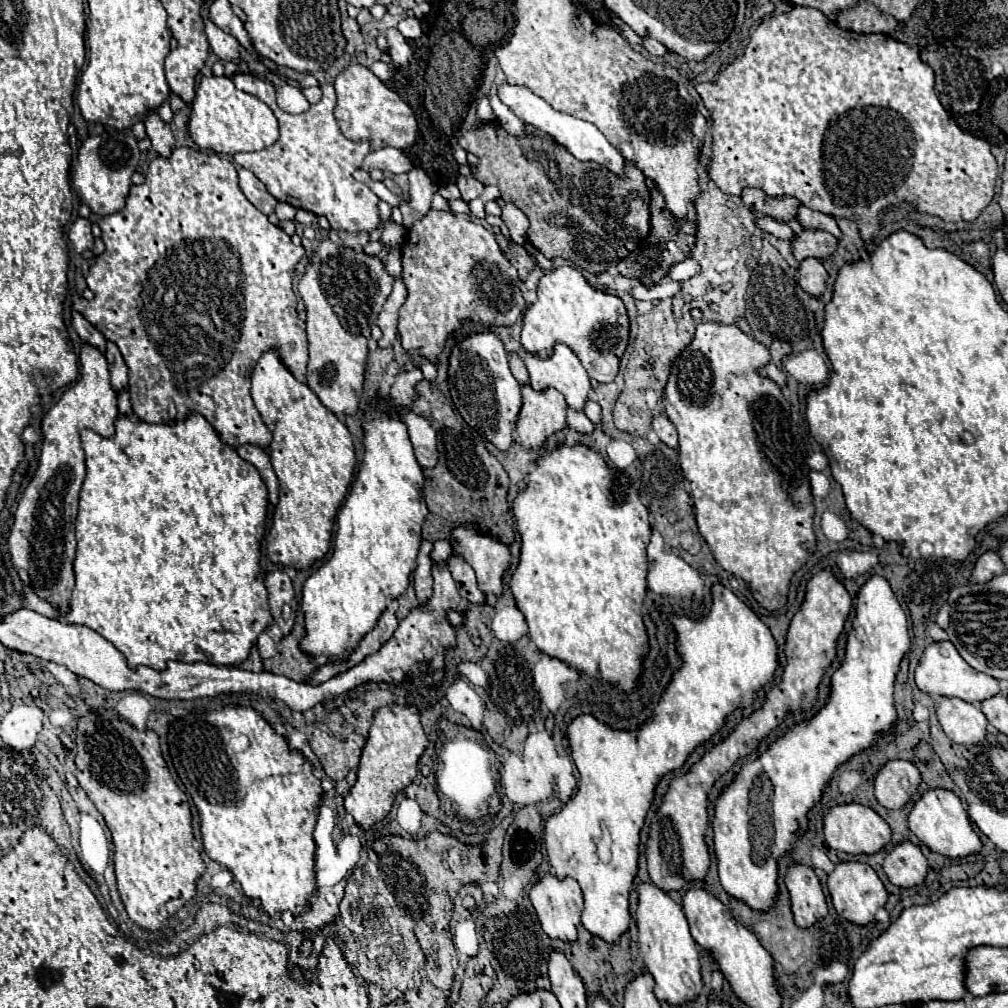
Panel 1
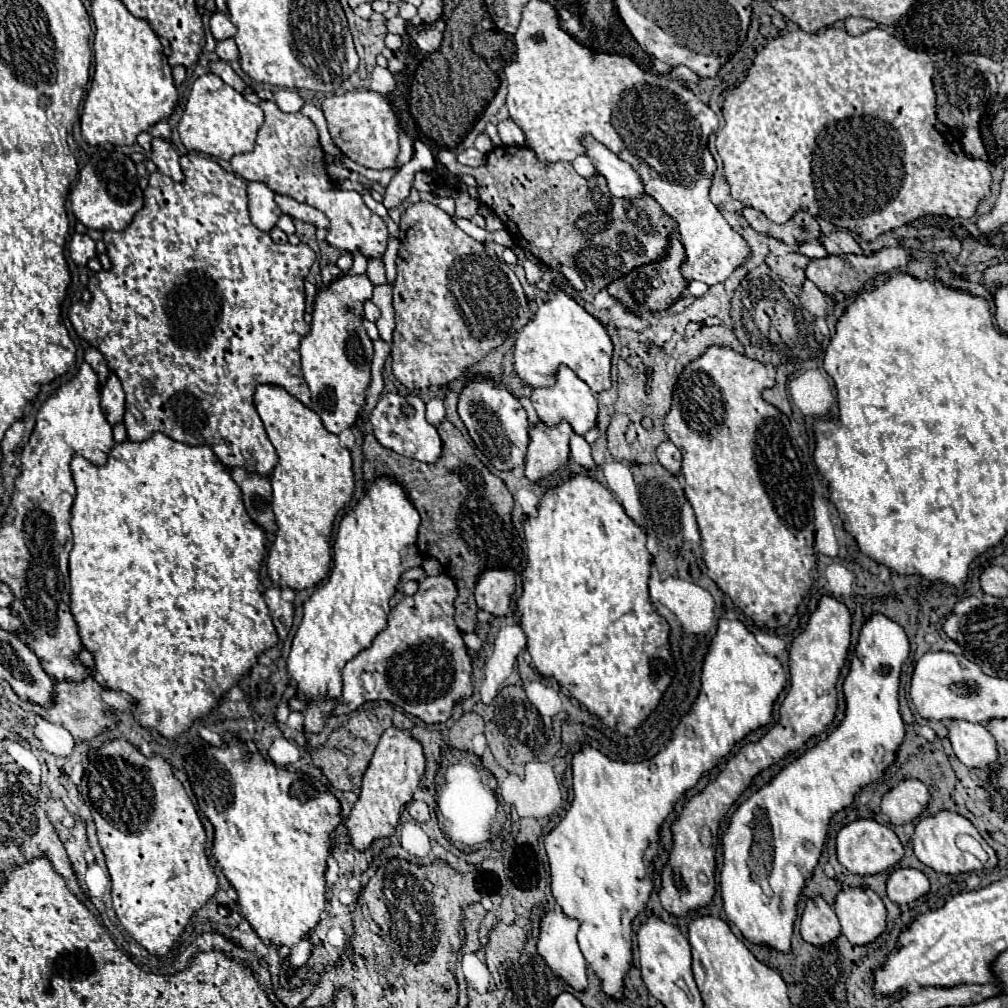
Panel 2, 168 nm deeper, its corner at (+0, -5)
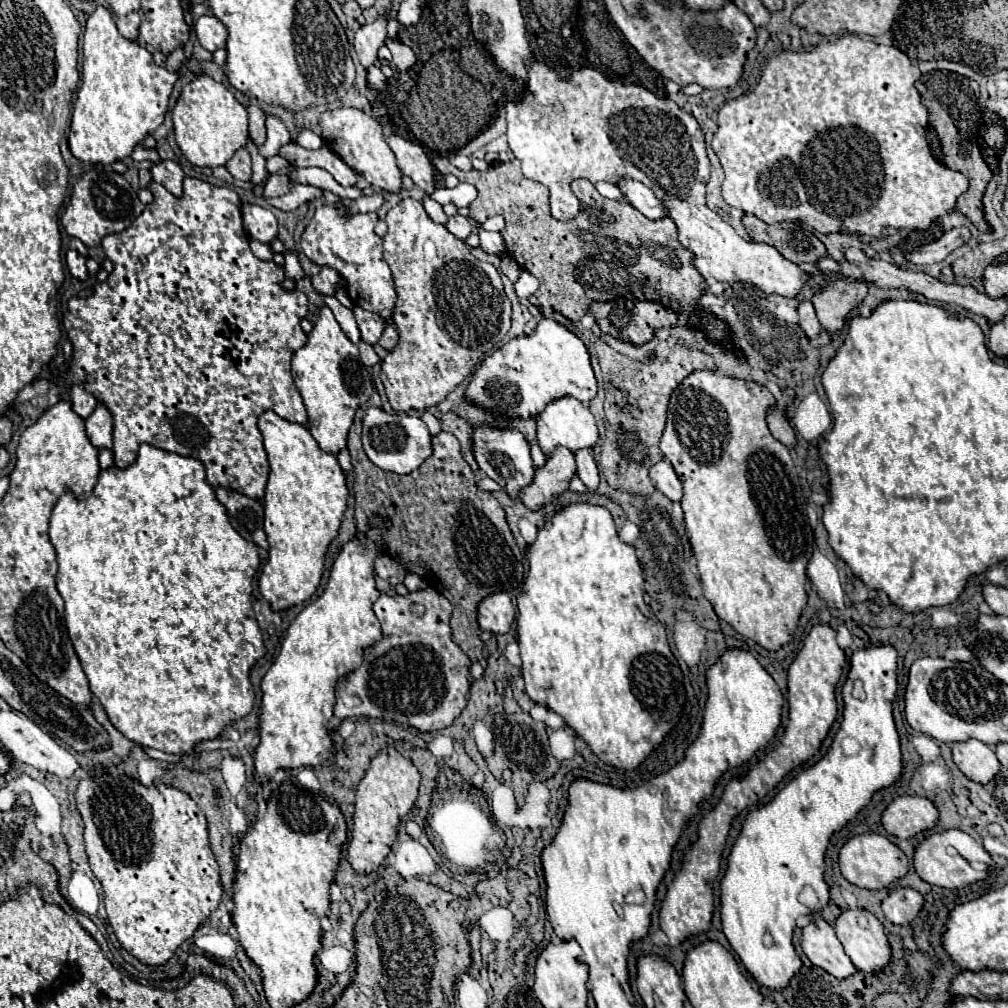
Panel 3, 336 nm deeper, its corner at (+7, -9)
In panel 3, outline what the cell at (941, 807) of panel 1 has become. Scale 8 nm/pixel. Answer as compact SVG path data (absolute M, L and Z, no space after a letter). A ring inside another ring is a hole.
M941 830L931 836L925 836L913 854L913 864L915 872L929 884L941 886L941 888L961 888L967 884L973 884L977 880L987 878L987 872L975 870L971 864L973 862L985 862L991 864L991 856L985 852L983 844L977 842L973 836L965 834L963 830Z

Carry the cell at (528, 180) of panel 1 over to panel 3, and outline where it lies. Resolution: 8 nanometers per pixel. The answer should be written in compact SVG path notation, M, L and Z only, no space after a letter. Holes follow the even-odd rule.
M441 155L433 156L432 163L441 174L453 174L459 178L459 182L473 184L477 188L477 192L479 192L477 200L469 206L471 208L469 216L473 216L475 222L485 222L489 216L497 216L497 214L501 214L505 218L505 228L503 228L501 236L505 240L507 252L513 256L513 260L523 270L531 272L539 280L539 290L531 296L533 302L539 302L541 306L551 306L553 310L567 316L571 322L579 322L579 318L585 316L585 312L589 310L589 304L593 300L609 302L609 300L615 300L617 296L629 296L629 292L631 292L631 298L635 298L635 300L657 300L679 314L683 310L691 310L689 326L699 326L707 332L709 338L731 346L725 324L721 320L717 320L715 316L705 314L697 306L697 300L705 290L703 288L705 280L691 266L691 252L685 250L677 242L677 230L675 230L675 224L671 222L671 218L649 220L629 204L603 198L589 180L581 178L581 180L571 182L571 190L575 192L575 196L581 202L581 212L569 222L559 222L553 218L553 214L549 210L549 190L543 184L525 178L521 174L521 166L517 160L493 164L485 172L479 172L479 170L463 172L451 164L449 157Z

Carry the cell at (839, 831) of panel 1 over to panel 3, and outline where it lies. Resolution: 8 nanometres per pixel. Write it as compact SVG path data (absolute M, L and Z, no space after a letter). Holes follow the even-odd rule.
M865 832L859 836L853 836L851 840L847 840L843 844L843 848L839 850L839 868L841 874L855 886L861 888L869 888L869 890L879 890L889 886L891 882L895 882L897 878L907 874L907 858L905 854L885 836L881 834L873 834L873 832Z

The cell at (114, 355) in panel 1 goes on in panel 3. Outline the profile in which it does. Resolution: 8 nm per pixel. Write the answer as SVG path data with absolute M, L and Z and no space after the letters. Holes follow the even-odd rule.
M99 404L93 414L85 420L85 426L87 426L87 434L91 438L91 442L97 446L97 448L103 448L103 446L111 446L113 442L113 418L111 418L111 412L107 410L105 404Z

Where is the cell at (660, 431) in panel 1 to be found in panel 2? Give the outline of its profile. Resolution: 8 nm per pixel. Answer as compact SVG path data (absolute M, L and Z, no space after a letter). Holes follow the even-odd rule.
M666 440L666 442L662 442L658 446L656 452L658 452L658 462L666 470L670 470L670 474L680 476L680 466L682 466L682 454L680 454L680 450L670 440Z

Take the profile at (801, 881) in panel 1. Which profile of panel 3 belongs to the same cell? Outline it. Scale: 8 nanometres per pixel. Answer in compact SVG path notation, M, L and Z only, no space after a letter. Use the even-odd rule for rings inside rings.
M819 914L813 916L811 924L803 928L801 948L815 966L827 970L835 978L847 978L857 970L843 952L843 946L837 940L831 924L825 922Z

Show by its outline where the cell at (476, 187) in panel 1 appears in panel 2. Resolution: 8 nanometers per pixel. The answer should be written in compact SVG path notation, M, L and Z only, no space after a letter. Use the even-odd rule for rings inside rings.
M456 194L454 200L456 200L456 212L454 212L454 216L470 220L478 212L478 204L476 204L476 200L470 198L470 194Z

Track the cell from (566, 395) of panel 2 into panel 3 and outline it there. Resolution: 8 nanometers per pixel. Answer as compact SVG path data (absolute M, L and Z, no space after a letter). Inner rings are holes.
M561 396L557 400L551 400L545 406L545 410L535 416L535 420L537 420L537 440L547 456L555 446L565 446L571 452L577 452L579 448L593 448L593 444L599 438L595 416L583 402L579 402L573 396Z

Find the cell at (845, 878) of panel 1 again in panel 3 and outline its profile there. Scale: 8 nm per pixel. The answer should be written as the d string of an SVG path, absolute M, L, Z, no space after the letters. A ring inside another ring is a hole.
M849 908L835 920L835 934L851 962L865 972L877 972L889 962L883 924L865 908Z

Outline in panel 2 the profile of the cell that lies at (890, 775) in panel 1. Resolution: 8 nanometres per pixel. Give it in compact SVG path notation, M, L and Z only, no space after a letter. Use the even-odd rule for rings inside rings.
M904 780L882 798L882 812L890 818L890 824L902 826L918 818L924 812L924 808L928 806L928 802L930 802L930 792L920 780Z

